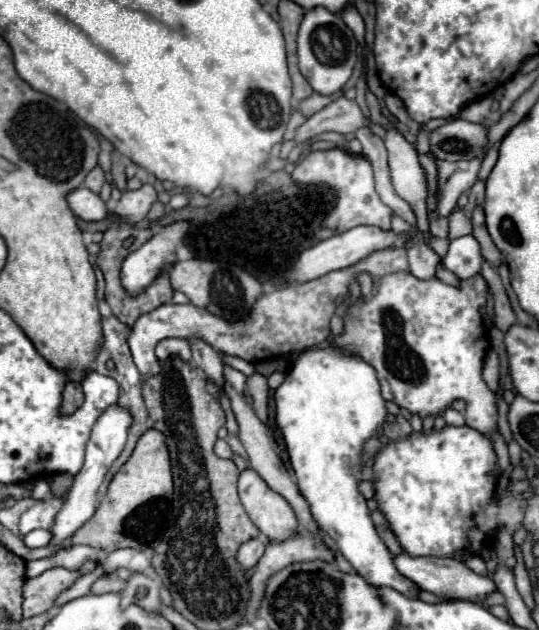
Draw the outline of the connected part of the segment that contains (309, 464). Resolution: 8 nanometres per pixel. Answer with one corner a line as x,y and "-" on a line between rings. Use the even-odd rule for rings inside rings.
335,348
301,352
293,362
293,368
287,374
285,382
275,390
275,404
277,404
275,420
287,442
287,450
299,482
299,490
309,502
311,514
319,524
319,528
335,540
339,552
351,562
357,574
363,576
371,586
375,588
389,586
405,594
407,598
419,598
419,586
397,572
391,552
375,532
373,520
367,510
367,502
357,490
357,482
359,482
357,474
359,474
359,458
361,458
363,442
381,432
381,426
385,424
385,416
387,416
385,400
381,398
381,386
377,382
375,370
367,362
361,362
361,358
345,358
345,354
341,354
341,350
335,350

